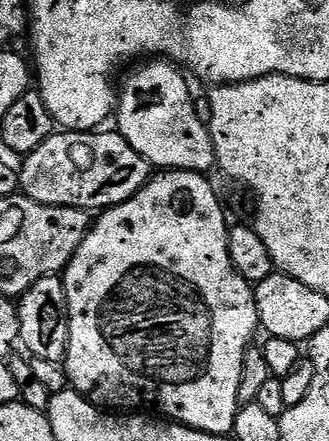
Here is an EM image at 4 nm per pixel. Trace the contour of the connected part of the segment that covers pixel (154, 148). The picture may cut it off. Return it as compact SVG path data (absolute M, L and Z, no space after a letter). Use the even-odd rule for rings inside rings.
M154 59L151 65L138 69L126 82L121 82L120 92L116 97L116 121L118 117L117 132L158 171L168 169L187 169L193 173L209 174L215 168L214 144L210 138L207 122L198 118L194 106L194 97L190 93L190 85L186 82L187 74L181 73L177 64L166 59Z

